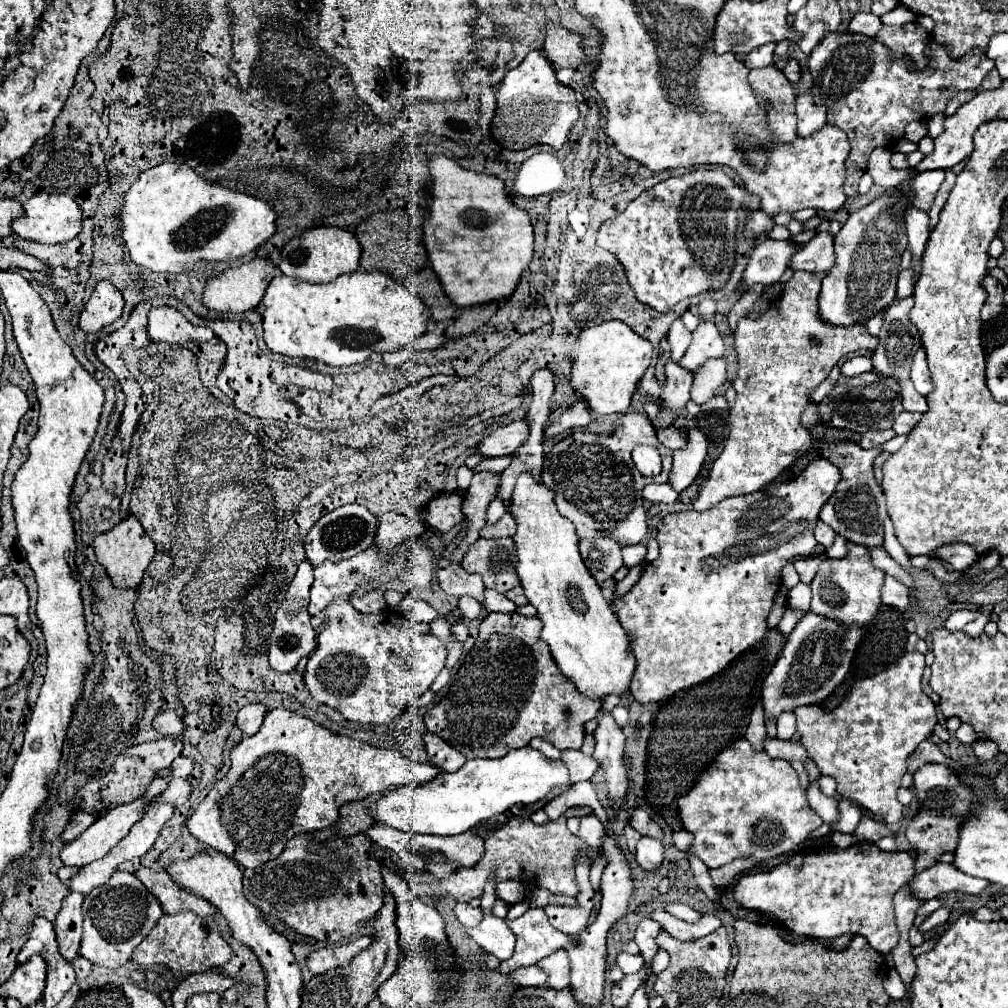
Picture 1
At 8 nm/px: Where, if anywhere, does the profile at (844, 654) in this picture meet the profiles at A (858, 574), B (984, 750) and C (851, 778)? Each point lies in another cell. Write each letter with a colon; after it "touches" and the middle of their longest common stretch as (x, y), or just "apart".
A: touches (836, 619)
B: apart
C: touches (805, 705)

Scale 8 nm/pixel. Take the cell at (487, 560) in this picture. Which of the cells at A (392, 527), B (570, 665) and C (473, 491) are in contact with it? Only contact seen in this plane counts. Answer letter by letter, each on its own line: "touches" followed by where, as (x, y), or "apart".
A: apart
B: touches (516, 561)
C: touches (466, 549)

